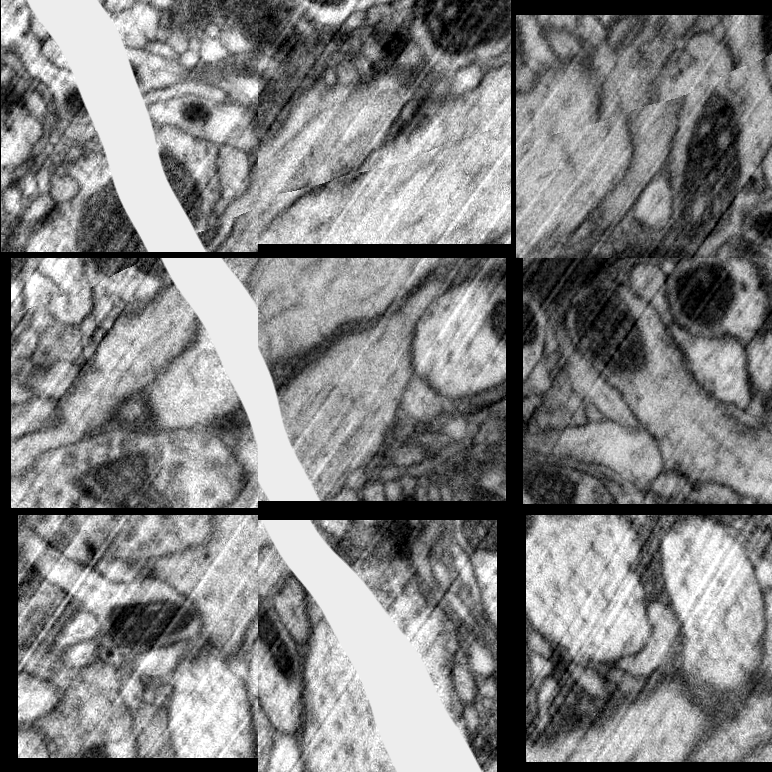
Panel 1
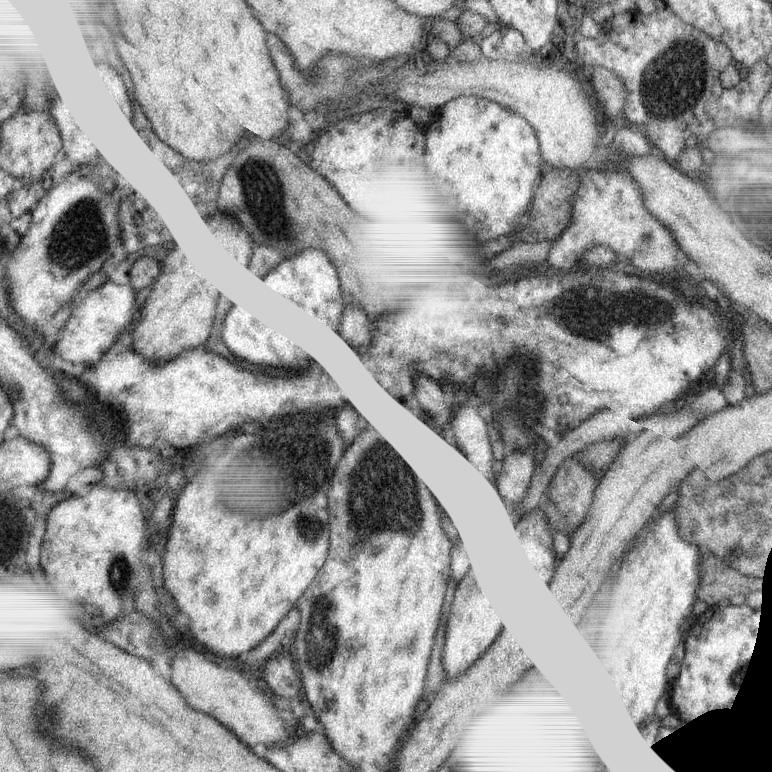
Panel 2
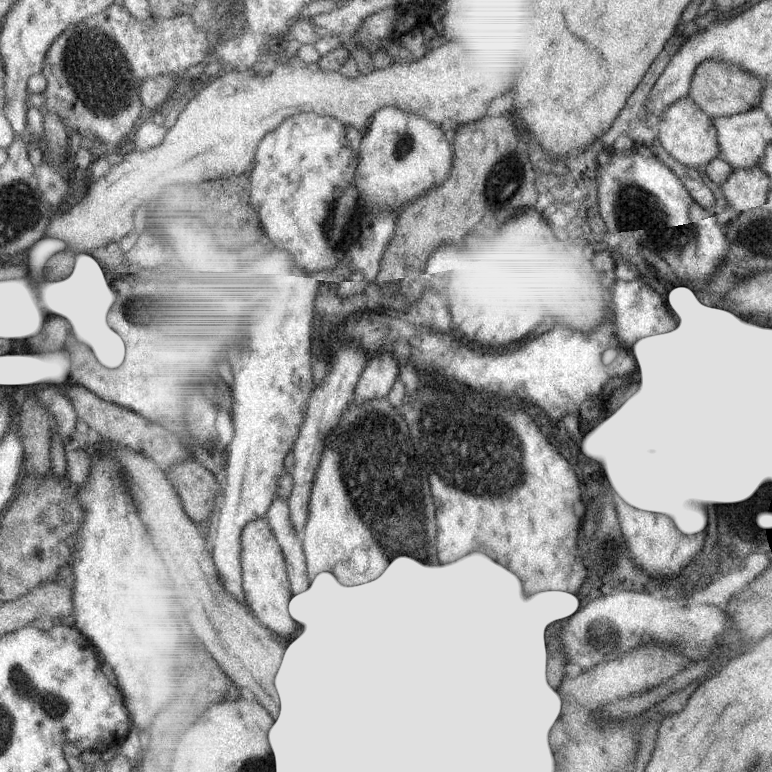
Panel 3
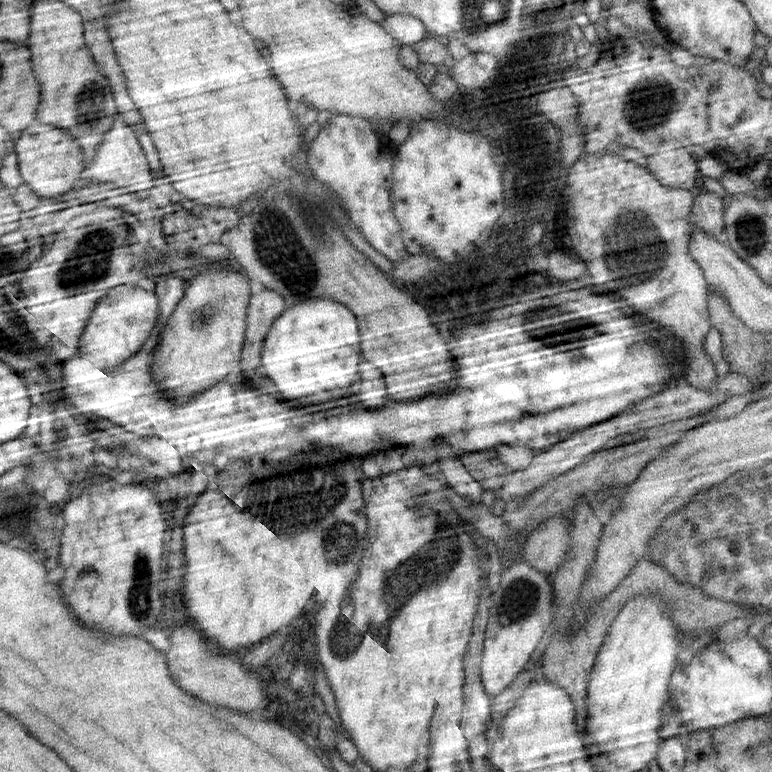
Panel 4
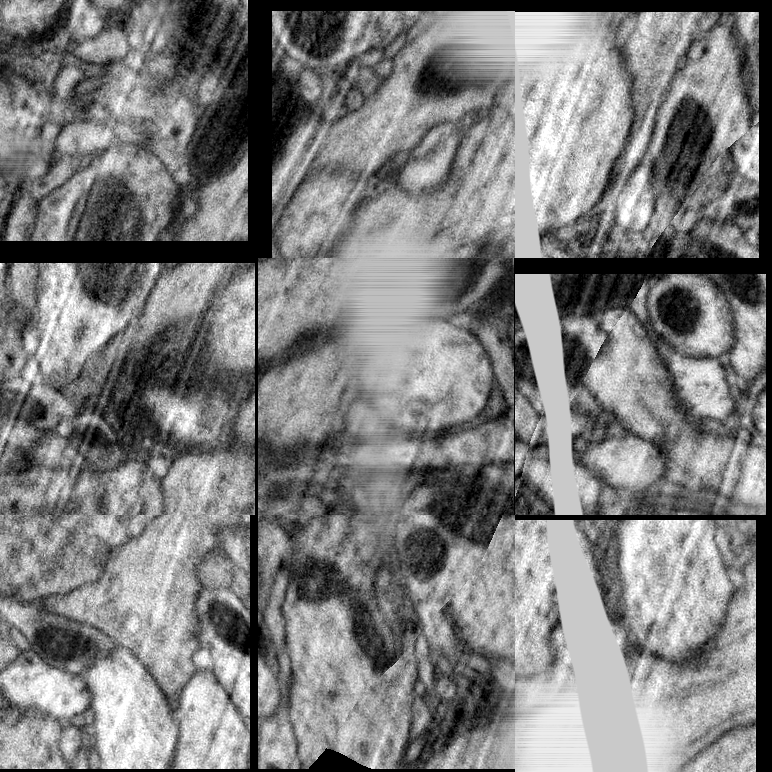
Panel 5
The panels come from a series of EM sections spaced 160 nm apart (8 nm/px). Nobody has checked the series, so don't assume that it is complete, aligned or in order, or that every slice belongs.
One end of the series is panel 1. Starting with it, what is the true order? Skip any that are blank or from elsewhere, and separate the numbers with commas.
1, 5, 4, 2, 3

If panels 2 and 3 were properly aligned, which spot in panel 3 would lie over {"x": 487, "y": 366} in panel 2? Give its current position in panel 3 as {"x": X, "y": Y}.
{"x": 301, "y": 385}

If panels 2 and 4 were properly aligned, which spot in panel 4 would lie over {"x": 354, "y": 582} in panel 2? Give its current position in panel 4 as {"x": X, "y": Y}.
{"x": 394, "y": 584}

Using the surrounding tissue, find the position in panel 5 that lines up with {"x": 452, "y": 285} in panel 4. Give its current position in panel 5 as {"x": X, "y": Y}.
{"x": 282, "y": 297}

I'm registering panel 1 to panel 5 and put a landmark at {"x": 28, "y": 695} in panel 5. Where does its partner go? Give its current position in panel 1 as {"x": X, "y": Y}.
{"x": 84, "y": 669}

